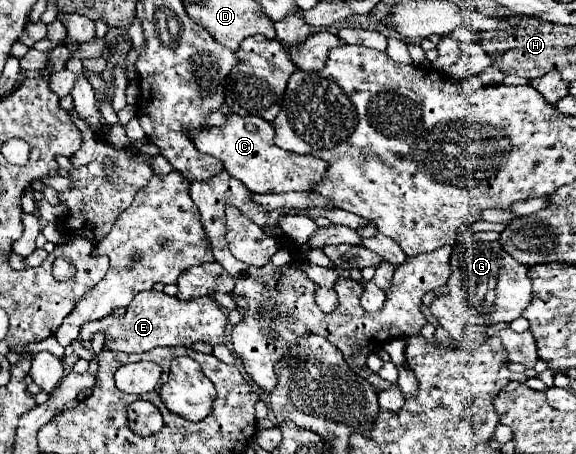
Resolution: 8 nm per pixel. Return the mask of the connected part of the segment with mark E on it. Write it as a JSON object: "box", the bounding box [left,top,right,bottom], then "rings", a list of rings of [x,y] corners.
{"box":[81,291,227,353],"rings":[[[141,291],[135,295],[135,299],[129,303],[127,313],[121,317],[109,315],[105,319],[85,323],[81,327],[81,339],[91,341],[97,331],[105,331],[105,347],[111,351],[123,351],[123,353],[143,353],[155,347],[171,347],[171,345],[183,345],[189,347],[195,341],[205,341],[211,345],[225,341],[225,325],[227,315],[221,311],[221,307],[211,297],[201,297],[193,301],[179,301],[175,297],[165,295],[163,291]]]}

